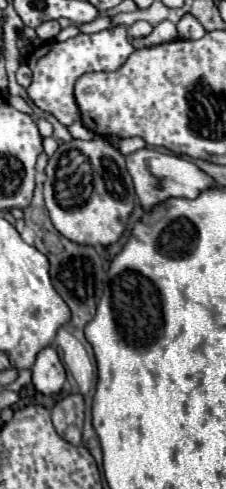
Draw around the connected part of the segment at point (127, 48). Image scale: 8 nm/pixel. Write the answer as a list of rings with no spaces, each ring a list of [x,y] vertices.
[[[124,24],[100,30],[96,34],[78,34],[64,42],[52,40],[44,42],[28,58],[28,66],[32,70],[32,84],[28,88],[28,96],[40,110],[54,114],[62,124],[70,126],[72,122],[80,120],[80,112],[74,100],[74,82],[86,74],[96,70],[116,70],[120,68],[126,58],[134,52],[134,46],[128,40],[128,28]]]

